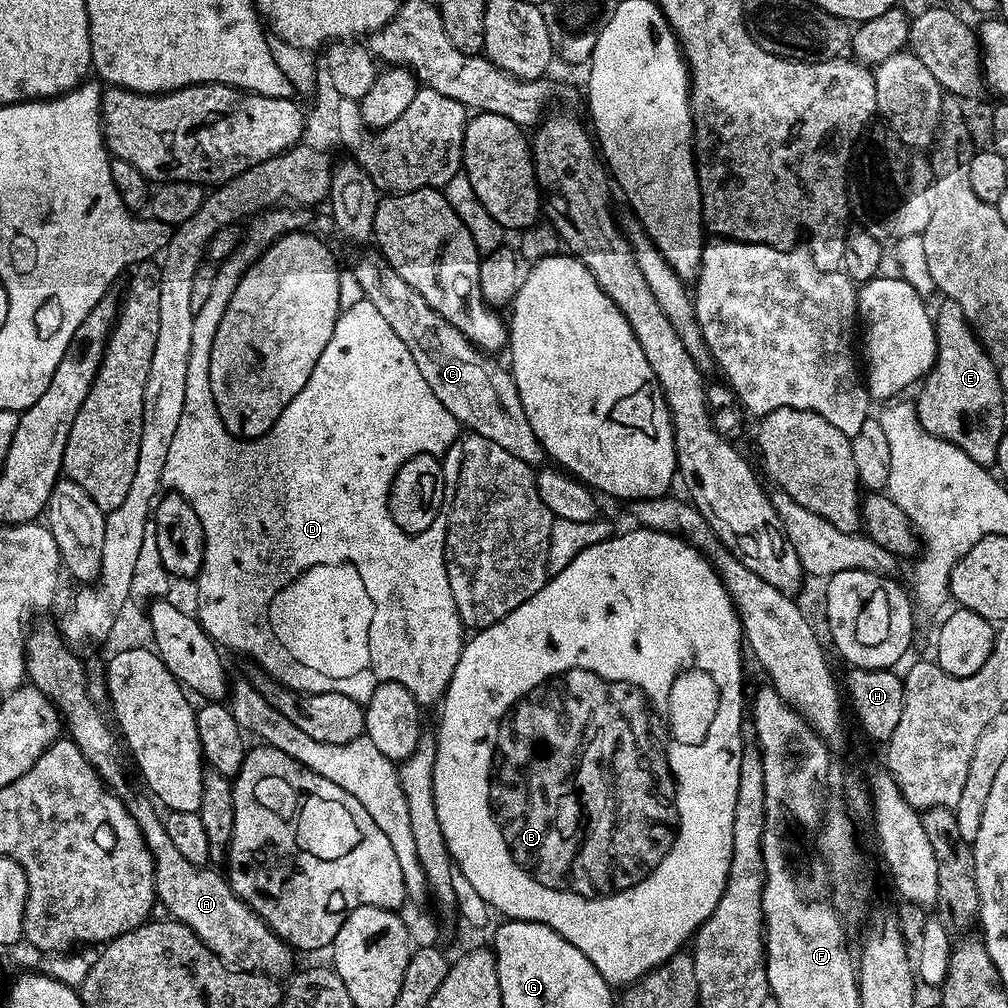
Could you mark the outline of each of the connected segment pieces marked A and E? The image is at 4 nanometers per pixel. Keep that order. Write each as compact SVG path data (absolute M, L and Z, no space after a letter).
M146 798L129 799L128 805L155 862L157 901L168 908L173 919L194 930L198 939L225 964L241 972L262 972L273 978L287 977L293 971L293 949L232 891L231 884L221 873L219 876L211 872L211 867L191 864L179 853L166 831L163 817L156 814L153 801Z
M941 299L939 303L934 308L936 360L919 385L920 393L914 396L916 413L930 434L958 446L974 462L995 465L995 450L1006 431L1006 393L998 382L994 362L990 362L980 339L968 325L966 314L962 314L962 306L953 300Z

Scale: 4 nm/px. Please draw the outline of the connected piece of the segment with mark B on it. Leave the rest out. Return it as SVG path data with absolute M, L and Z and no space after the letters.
M632 526L632 529L630 529L630 530L629 530L629 532L624 532L624 533L622 533L622 534L621 534L621 536L619 536L619 534L613 534L613 535L611 535L611 536L609 536L609 537L608 537L608 539L607 539L607 540L603 540L603 541L602 541L602 542L598 542L598 543L597 543L597 544L595 544L595 545L594 545L594 546L590 546L590 550L582 550L582 554L578 554L578 558L574 558L574 562L570 562L570 566L566 566L566 570L562 570L562 571L561 571L561 572L557 572L557 573L555 573L555 575L553 575L553 576L552 576L552 577L551 577L551 579L549 579L549 581L548 581L548 583L546 583L546 584L544 584L544 585L543 585L543 586L542 586L542 590L538 590L538 594L534 594L534 598L530 598L530 599L529 599L529 600L527 600L527 601L526 601L526 602L522 602L522 606L518 606L518 607L517 607L517 608L515 608L515 610L514 610L514 611L512 611L512 612L511 612L511 613L510 613L510 614L506 614L506 618L502 618L502 619L501 619L501 620L499 620L499 622L498 622L498 623L497 623L497 624L492 624L492 625L491 625L491 626L490 626L490 627L488 627L488 628L481 628L481 629L479 629L479 631L477 631L477 632L476 632L476 633L475 633L475 635L473 635L473 636L476 636L476 637L474 637L474 638L473 638L473 640L472 640L472 637L471 637L471 639L469 639L469 640L468 640L468 641L467 641L467 643L465 643L465 646L464 646L464 649L463 649L463 650L462 650L462 654L461 654L461 655L460 655L460 657L459 657L459 658L458 658L458 666L457 666L457 667L456 667L456 669L455 669L455 670L454 670L454 674L453 674L453 675L452 675L452 677L451 677L451 678L450 678L450 682L449 682L449 683L448 683L448 688L447 688L447 690L446 690L446 691L445 691L445 692L444 692L444 699L443 699L443 701L442 701L442 709L443 709L443 708L444 708L444 713L442 713L442 714L441 714L441 716L440 716L440 728L439 728L439 727L438 727L438 743L437 743L437 746L436 746L436 761L435 761L435 762L434 762L434 810L438 810L438 826L440 826L440 827L441 827L441 828L442 828L442 838L443 838L443 839L444 839L444 841L445 841L445 842L446 842L446 846L447 846L447 847L448 847L448 852L449 852L449 853L450 853L450 854L451 854L451 855L452 855L452 863L453 863L453 865L455 865L455 867L456 867L456 868L457 868L457 869L459 869L459 870L460 870L460 872L461 872L461 873L462 873L462 874L464 874L464 875L465 875L465 876L466 876L466 879L467 879L467 881L469 881L469 882L470 882L470 883L471 883L471 885L472 885L472 886L474 886L474 890L476 890L476 891L477 891L477 892L478 892L478 894L479 894L479 895L480 895L480 896L481 896L481 897L482 897L482 899L484 899L484 900L485 900L485 902L486 902L486 903L487 903L487 904L488 904L488 907L489 907L489 909L492 909L492 910L495 910L495 911L496 911L496 912L497 912L497 910L498 910L498 911L500 911L500 912L501 912L501 914L502 914L502 915L501 915L501 917L504 917L504 918L507 918L507 919L510 919L510 920L529 920L529 921L530 921L530 922L542 922L542 923L543 923L543 924L545 924L545 925L546 925L546 926L550 926L550 930L554 930L554 931L555 931L555 932L557 932L557 933L558 933L558 934L562 934L562 938L566 938L566 942L570 942L570 943L571 943L571 944L573 944L573 945L574 945L574 946L578 946L578 950L582 950L582 954L586 954L586 958L590 958L590 962L591 962L591 963L592 963L592 965L593 965L593 966L594 966L594 967L595 967L595 968L596 968L596 969L597 969L597 970L598 970L598 974L602 974L602 978L603 978L603 979L604 979L604 981L606 981L606 983L607 983L607 984L609 984L609 985L610 985L610 986L617 986L617 985L616 985L616 984L620 984L620 985L619 985L619 986L627 986L627 985L630 985L630 984L633 984L633 983L634 983L634 982L635 982L635 980L641 980L641 979L642 979L642 977L643 977L643 976L645 976L645 974L647 974L647 973L648 973L648 972L652 972L652 971L653 971L653 970L655 970L655 968L658 968L658 967L660 967L660 965L662 965L662 964L664 964L664 963L666 963L666 961L668 961L668 960L669 960L669 958L670 958L670 957L671 957L671 956L675 956L675 955L676 955L676 953L677 953L677 952L679 952L679 951L681 951L681 949L683 949L683 948L684 948L684 947L685 947L685 945L687 945L687 944L688 944L688 943L689 943L689 941L691 941L691 940L692 940L692 939L693 939L693 937L695 937L695 935L696 935L696 932L697 932L697 930L698 930L698 929L699 929L699 928L701 928L701 927L702 927L702 926L703 926L703 925L704 925L704 923L705 923L705 922L706 922L706 918L710 918L710 914L714 914L714 906L718 906L718 898L722 898L722 890L726 890L726 878L727 878L727 877L728 877L728 875L729 875L729 874L730 874L730 858L731 858L731 857L732 857L732 851L733 851L733 850L734 850L734 808L735 808L735 807L736 807L736 806L738 806L738 774L739 774L739 773L740 773L740 767L741 767L741 766L742 766L742 754L743 754L743 753L744 753L744 745L745 745L745 743L746 743L746 737L744 737L744 724L745 724L745 728L746 728L746 698L745 698L745 702L744 702L744 656L743 656L743 654L742 654L742 653L740 653L740 644L741 644L741 648L742 648L742 641L743 641L743 640L744 640L744 629L743 629L743 628L741 628L741 626L740 626L740 615L739 615L739 614L737 614L737 613L736 613L736 607L735 607L735 606L733 606L733 604L732 604L732 599L731 599L731 598L730 598L730 594L729 594L729 593L728 593L728 591L727 591L727 590L726 590L726 586L725 586L725 585L724 585L724 584L723 584L723 582L722 582L722 581L721 581L721 580L720 580L720 575L718 575L718 574L717 574L717 573L716 573L716 567L715 567L715 566L714 566L714 565L712 565L712 564L711 564L711 562L709 562L709 560L707 560L707 558L706 558L706 557L704 557L704 556L701 556L701 554L700 554L700 551L698 551L698 550L697 550L697 549L696 549L696 547L695 547L695 546L694 546L694 545L692 545L692 544L690 544L690 543L688 543L688 541L687 541L687 540L685 540L685 539L684 539L684 537L682 537L682 536L674 536L674 535L672 535L672 533L671 533L671 532L659 532L659 531L658 531L658 530L654 530L654 529L653 529L653 528L642 528L642 527L639 527L639 526Z

